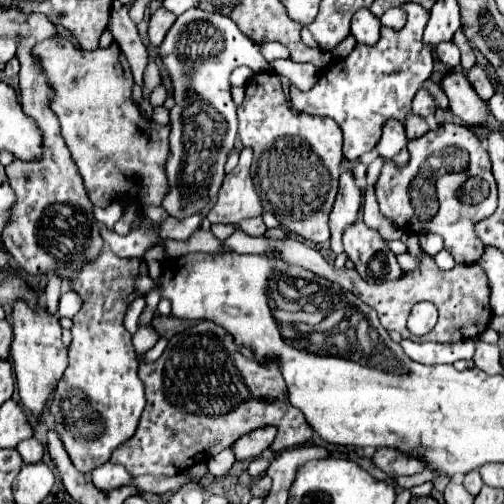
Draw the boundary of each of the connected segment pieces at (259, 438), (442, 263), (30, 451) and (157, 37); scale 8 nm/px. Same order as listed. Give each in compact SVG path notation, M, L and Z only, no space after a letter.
M262 426L258 430L252 430L244 436L240 436L232 444L232 450L236 454L236 462L246 462L246 460L252 460L252 458L260 456L272 444L274 436L276 436L274 426Z
M440 250L440 252L434 256L434 260L436 260L438 268L442 268L442 270L450 270L450 268L456 266L456 262L454 262L454 258L452 258L452 254L450 254L448 250Z
M28 438L28 440L24 440L24 442L20 442L18 446L16 446L16 450L20 452L20 456L24 458L24 462L38 462L38 460L42 460L42 456L44 456L44 446L42 446L42 442L40 440L36 440L36 438Z
M158 8L158 10L152 14L152 18L150 18L150 28L148 28L148 36L150 36L150 42L152 42L154 46L160 46L160 44L162 44L164 36L168 34L170 26L174 24L174 20L176 20L176 16L170 14L166 8Z

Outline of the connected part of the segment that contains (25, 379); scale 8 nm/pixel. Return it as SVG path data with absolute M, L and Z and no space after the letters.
M16 300L12 308L12 320L14 320L14 342L12 342L12 368L16 374L16 386L18 394L24 406L28 406L36 416L42 414L50 390L54 390L58 378L66 370L66 348L60 340L60 314L50 314L48 308L38 302L36 306L30 306L26 300Z

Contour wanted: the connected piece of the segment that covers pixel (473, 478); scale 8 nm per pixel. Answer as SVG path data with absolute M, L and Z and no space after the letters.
M472 470L472 472L468 472L468 474L464 476L464 488L466 488L470 494L476 496L482 486L484 486L484 482L482 482L478 470Z

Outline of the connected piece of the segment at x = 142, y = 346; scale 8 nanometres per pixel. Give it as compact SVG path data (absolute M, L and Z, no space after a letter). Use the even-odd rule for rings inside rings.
M140 326L138 332L132 336L132 344L134 344L134 350L136 350L136 356L138 360L142 360L142 356L156 344L158 340L158 334L154 332L152 326Z

